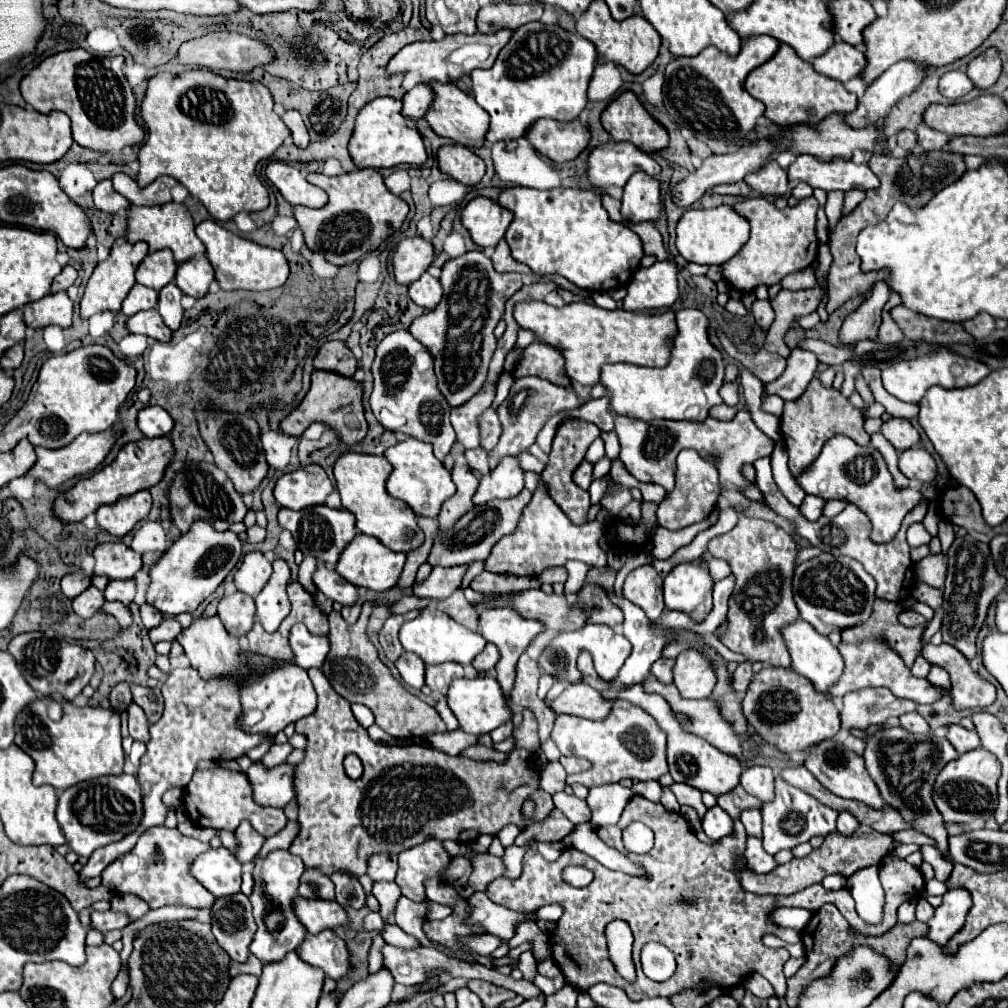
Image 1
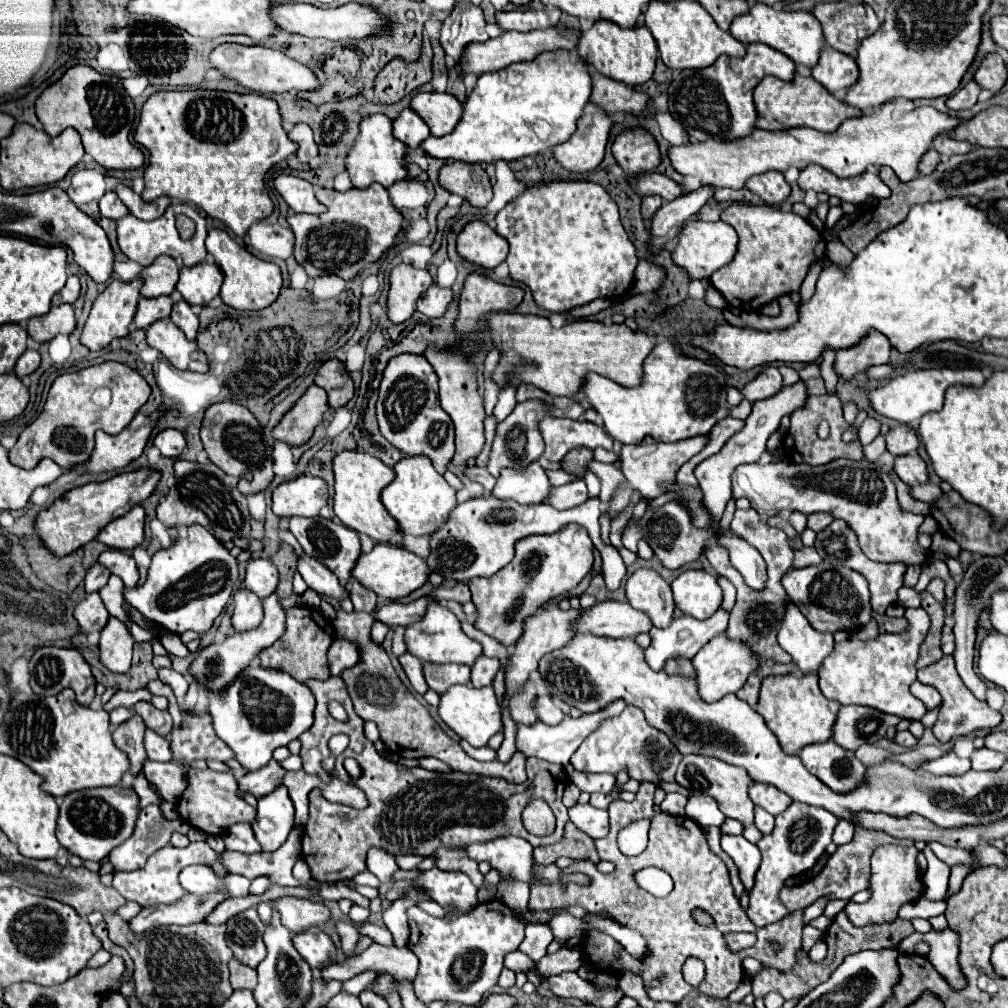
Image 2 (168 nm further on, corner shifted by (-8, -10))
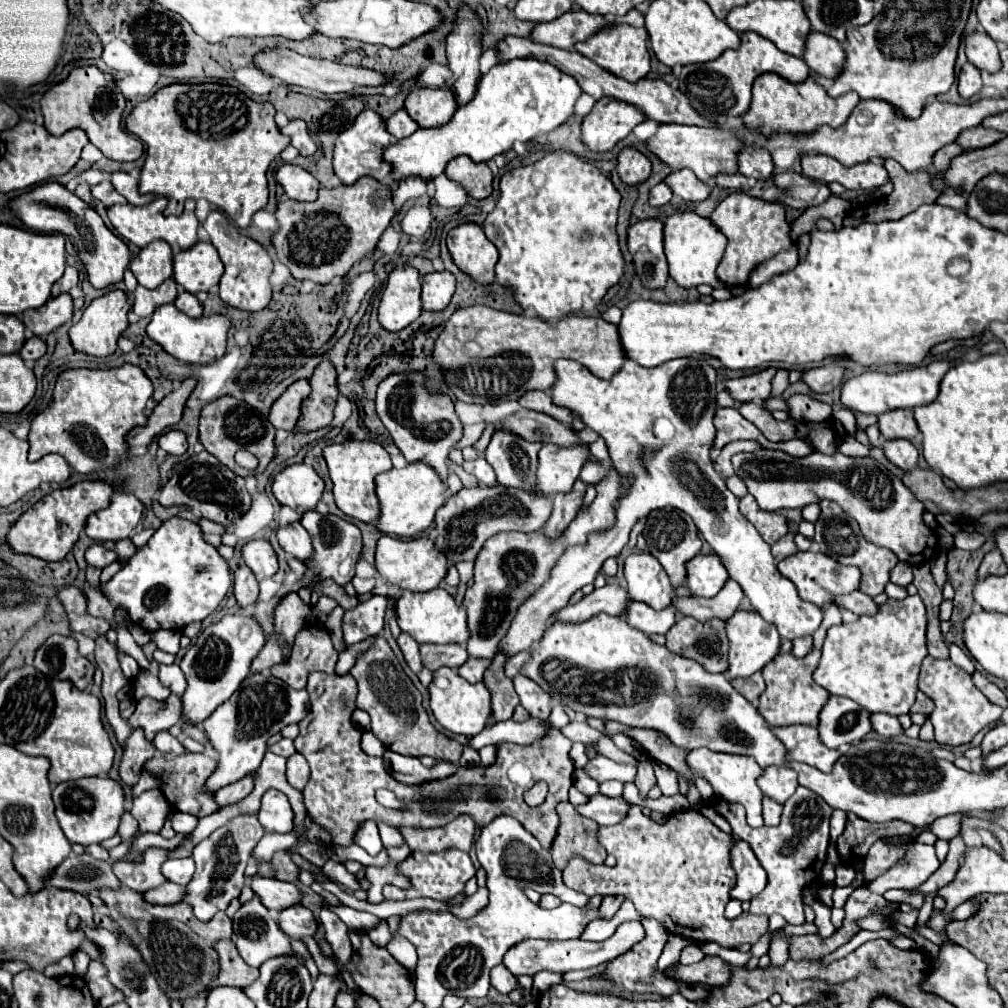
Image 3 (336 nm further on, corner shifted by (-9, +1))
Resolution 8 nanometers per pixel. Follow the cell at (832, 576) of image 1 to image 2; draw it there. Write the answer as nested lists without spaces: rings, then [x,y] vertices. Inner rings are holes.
[[[821,562],[807,568],[791,568],[781,580],[787,596],[797,604],[797,608],[807,616],[809,624],[819,632],[857,632],[871,620],[871,598],[867,580],[845,566],[833,566],[831,562]]]

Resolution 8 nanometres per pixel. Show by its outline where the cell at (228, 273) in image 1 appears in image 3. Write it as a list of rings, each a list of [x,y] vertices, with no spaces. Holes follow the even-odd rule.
[[[212,211],[208,219],[202,223],[202,227],[208,231],[212,245],[218,249],[218,255],[224,263],[224,275],[220,279],[220,297],[224,303],[244,309],[244,311],[260,311],[264,309],[272,299],[272,285],[270,285],[270,273],[272,273],[272,257],[268,251],[256,243],[254,239],[242,235],[226,215]]]

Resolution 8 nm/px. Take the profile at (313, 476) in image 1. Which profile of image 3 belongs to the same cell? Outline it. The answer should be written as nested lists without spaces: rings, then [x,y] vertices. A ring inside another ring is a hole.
[[[304,463],[288,465],[282,469],[272,483],[272,493],[280,505],[294,509],[296,513],[304,513],[316,509],[324,491],[324,481],[320,475]]]

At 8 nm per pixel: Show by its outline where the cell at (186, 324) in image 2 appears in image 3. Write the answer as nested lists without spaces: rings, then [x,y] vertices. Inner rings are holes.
[[[182,291],[182,293],[176,297],[174,305],[176,305],[182,313],[186,313],[188,317],[194,317],[194,319],[202,317],[202,305],[200,305],[198,299],[196,299],[192,293],[188,293],[188,291]]]

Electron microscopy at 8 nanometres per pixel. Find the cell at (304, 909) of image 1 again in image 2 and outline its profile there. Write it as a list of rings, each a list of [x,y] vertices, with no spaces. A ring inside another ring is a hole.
[[[283,896],[271,900],[273,910],[279,912],[281,924],[285,924],[291,932],[301,932],[311,926],[321,926],[331,918],[329,908],[311,898],[293,898]]]

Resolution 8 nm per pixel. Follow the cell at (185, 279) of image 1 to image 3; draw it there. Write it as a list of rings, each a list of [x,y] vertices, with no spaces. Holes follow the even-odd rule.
[[[198,241],[194,247],[174,255],[174,281],[190,293],[218,285],[222,273],[224,265],[210,243]]]

